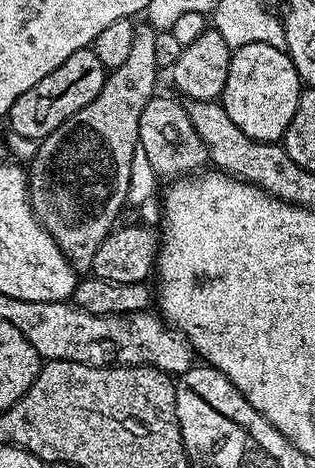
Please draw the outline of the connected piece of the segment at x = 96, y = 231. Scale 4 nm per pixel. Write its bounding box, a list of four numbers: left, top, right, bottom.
[28,20,160,272]

